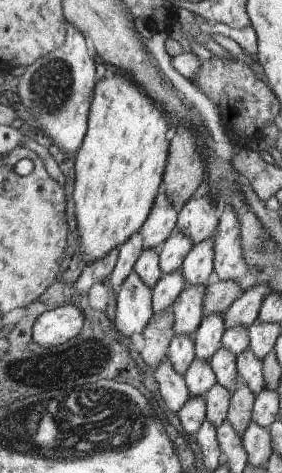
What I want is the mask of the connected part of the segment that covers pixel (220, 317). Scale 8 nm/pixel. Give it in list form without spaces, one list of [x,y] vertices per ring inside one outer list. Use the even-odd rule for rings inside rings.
[[[225,312],[211,313],[204,316],[193,335],[195,339],[195,355],[201,361],[210,361],[215,351],[222,347],[225,333]]]

